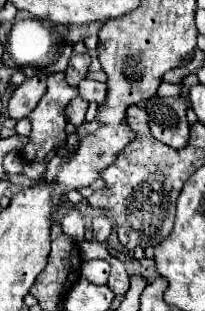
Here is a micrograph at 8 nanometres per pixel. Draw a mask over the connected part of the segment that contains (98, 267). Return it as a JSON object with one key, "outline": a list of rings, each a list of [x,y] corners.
{"outline":[[[86,261],[82,265],[82,275],[88,277],[88,281],[96,285],[106,285],[110,275],[110,263],[108,261]]]}

